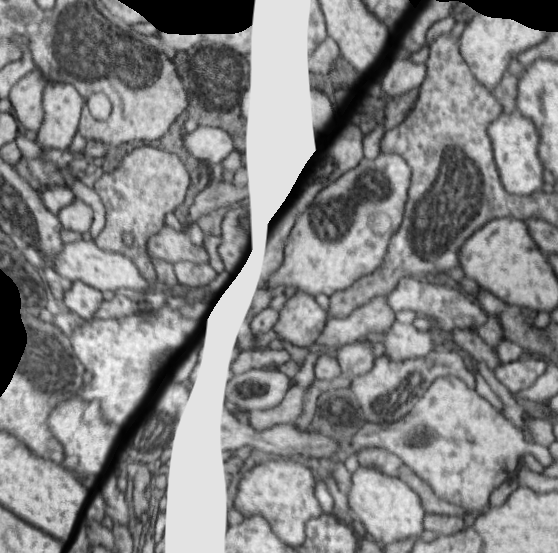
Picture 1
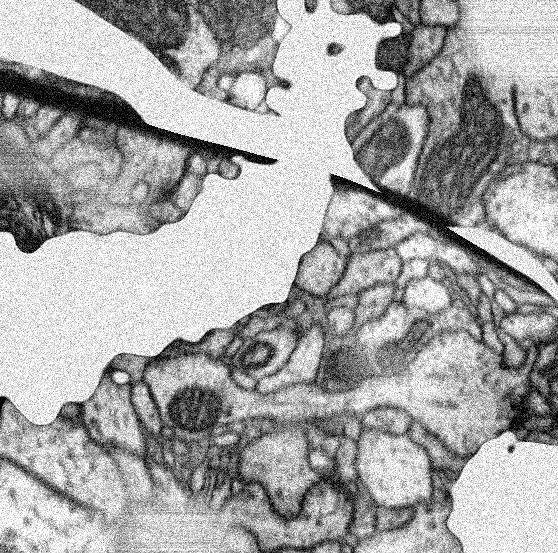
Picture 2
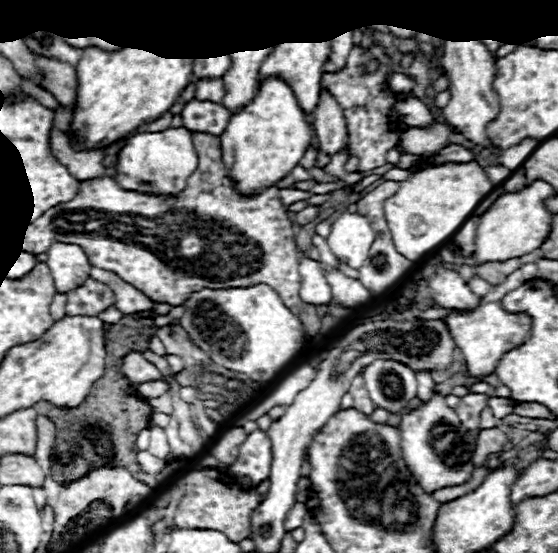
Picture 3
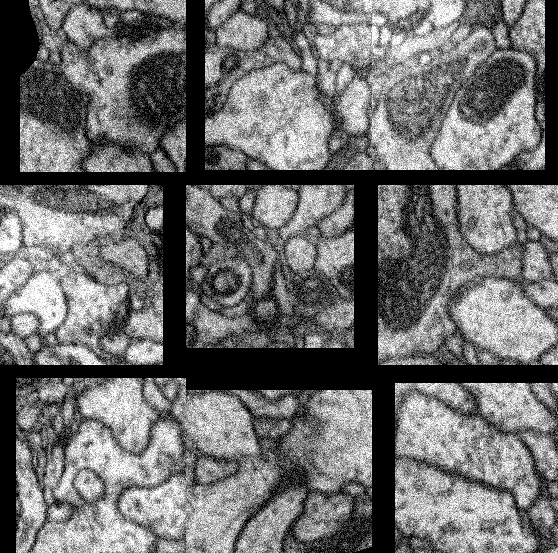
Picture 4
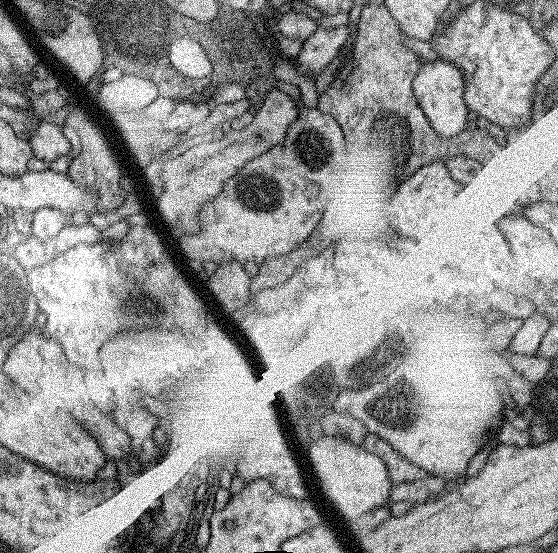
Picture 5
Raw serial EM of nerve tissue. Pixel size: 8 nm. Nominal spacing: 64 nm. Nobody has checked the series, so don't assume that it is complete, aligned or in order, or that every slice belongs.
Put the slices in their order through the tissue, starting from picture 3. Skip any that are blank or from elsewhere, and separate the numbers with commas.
3, 4, 2, 1, 5

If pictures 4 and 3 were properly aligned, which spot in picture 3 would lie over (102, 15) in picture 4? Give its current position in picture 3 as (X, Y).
(295, 545)

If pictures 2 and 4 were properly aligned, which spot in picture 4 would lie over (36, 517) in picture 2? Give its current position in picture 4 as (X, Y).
(445, 502)

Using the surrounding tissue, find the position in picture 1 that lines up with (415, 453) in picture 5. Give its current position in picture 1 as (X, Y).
(437, 484)

